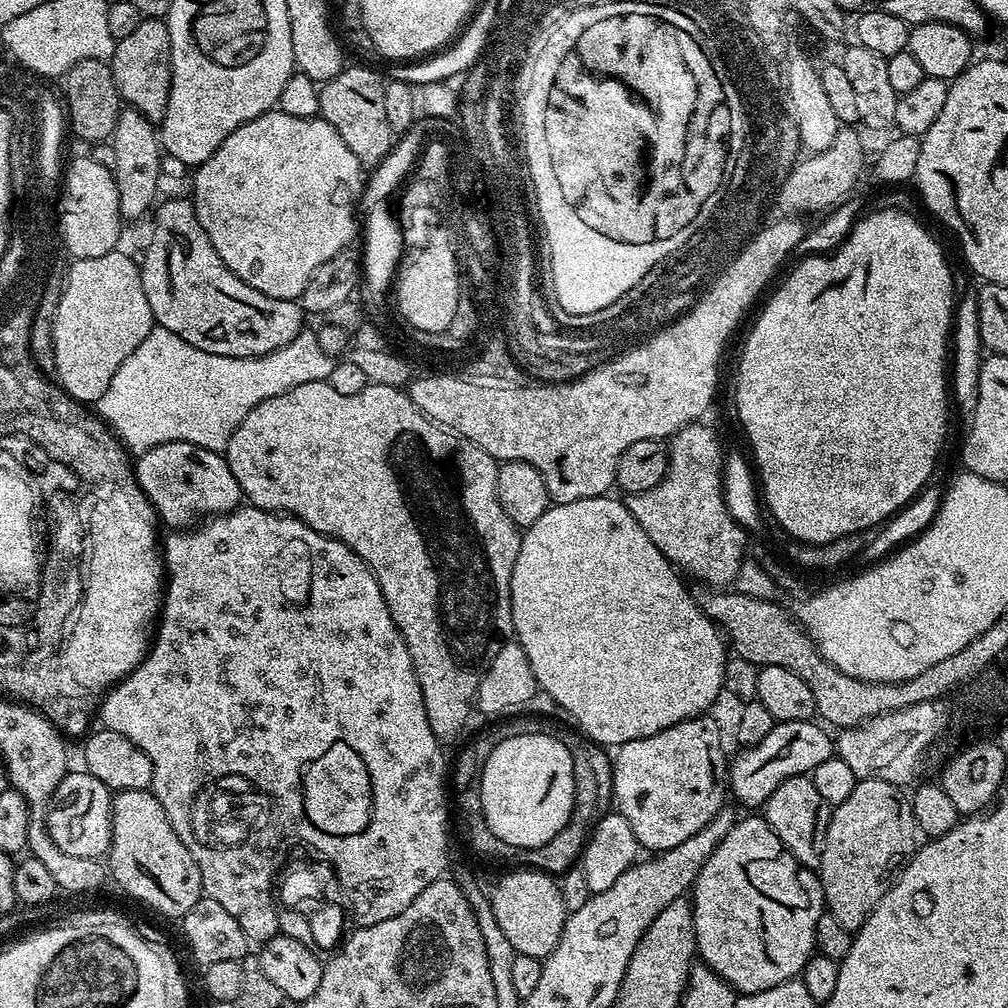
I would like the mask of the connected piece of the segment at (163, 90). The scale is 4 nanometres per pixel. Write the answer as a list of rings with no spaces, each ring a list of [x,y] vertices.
[[[160,18],[141,19],[140,25],[127,38],[116,41],[110,65],[121,101],[137,108],[147,120],[159,122],[166,114],[166,102],[170,98],[172,81],[170,30],[167,23]]]

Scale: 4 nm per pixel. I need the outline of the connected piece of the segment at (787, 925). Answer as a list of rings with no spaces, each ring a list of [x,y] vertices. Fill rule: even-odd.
[[[748,814],[745,820],[744,817],[737,819],[726,834],[726,838],[722,838],[722,842],[718,842],[714,854],[710,854],[710,858],[706,858],[702,870],[696,875],[696,880],[690,889],[690,899],[692,901],[692,917],[696,927],[696,951],[699,959],[712,968],[714,974],[723,978],[737,993],[758,994],[762,990],[770,990],[770,986],[778,986],[787,980],[797,979],[803,973],[806,962],[816,952],[818,918],[826,910],[820,877],[813,869],[800,867],[799,862],[786,851],[783,842],[778,838],[778,834],[774,834],[774,830],[763,815]]]

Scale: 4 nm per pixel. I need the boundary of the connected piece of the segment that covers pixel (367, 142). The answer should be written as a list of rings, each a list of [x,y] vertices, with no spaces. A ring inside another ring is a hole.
[[[345,66],[334,78],[323,81],[320,88],[319,115],[338,130],[354,158],[358,158],[358,162],[368,170],[382,163],[394,147],[394,134],[390,130],[390,121],[386,119],[385,83],[385,77],[380,77],[372,68]]]

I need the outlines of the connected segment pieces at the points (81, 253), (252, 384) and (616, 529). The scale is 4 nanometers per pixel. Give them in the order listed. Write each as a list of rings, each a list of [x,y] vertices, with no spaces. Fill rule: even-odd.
[[[84,154],[81,160],[74,161],[69,168],[67,165],[62,176],[58,215],[63,251],[69,257],[78,260],[102,258],[102,254],[117,251],[122,217],[114,172],[92,160],[88,154]]]
[[[153,326],[142,346],[118,366],[94,408],[129,453],[149,452],[154,446],[175,440],[223,453],[233,430],[258,402],[286,394],[286,390],[306,382],[327,380],[335,365],[336,360],[324,353],[312,330],[300,332],[290,346],[268,356],[238,358],[206,354],[178,334]]]
[[[611,495],[582,498],[582,502],[566,502],[552,504],[530,527],[523,529],[518,550],[518,562],[514,562],[514,574],[510,578],[510,602],[512,603],[512,630],[515,643],[526,650],[526,658],[530,658],[530,666],[536,675],[536,683],[556,704],[561,704],[574,719],[580,723],[579,731],[589,740],[601,746],[619,746],[646,738],[650,734],[658,734],[670,726],[683,720],[707,713],[708,708],[719,696],[724,686],[724,666],[726,644],[722,633],[712,619],[694,602],[689,585],[684,585],[681,573],[650,542],[650,534],[638,526],[634,514],[630,514],[627,503],[623,499],[611,500]]]

